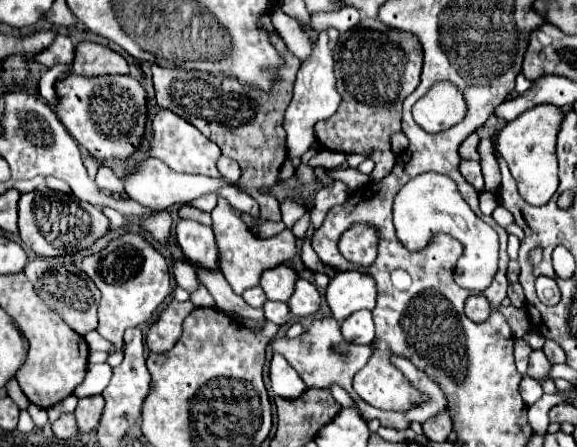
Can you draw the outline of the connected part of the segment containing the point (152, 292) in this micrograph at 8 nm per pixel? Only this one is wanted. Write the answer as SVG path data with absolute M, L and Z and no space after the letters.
M131 230L111 240L99 254L85 256L83 272L95 282L101 292L97 332L115 346L115 352L123 350L125 328L147 322L155 308L165 300L165 296L171 294L169 260L157 252L141 234Z

